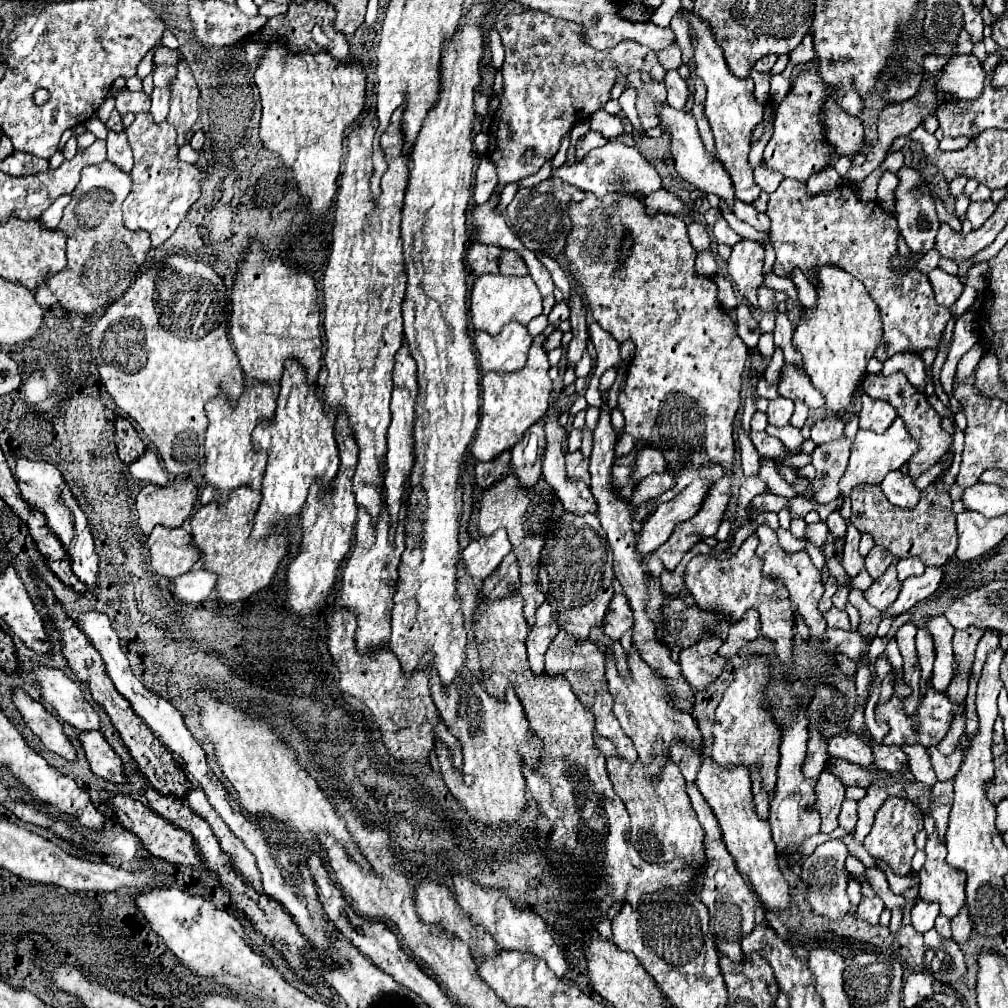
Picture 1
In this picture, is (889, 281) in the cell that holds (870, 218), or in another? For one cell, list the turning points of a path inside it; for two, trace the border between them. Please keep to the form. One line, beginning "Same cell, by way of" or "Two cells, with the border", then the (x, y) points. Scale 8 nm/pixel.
Same cell, by way of (873, 252)

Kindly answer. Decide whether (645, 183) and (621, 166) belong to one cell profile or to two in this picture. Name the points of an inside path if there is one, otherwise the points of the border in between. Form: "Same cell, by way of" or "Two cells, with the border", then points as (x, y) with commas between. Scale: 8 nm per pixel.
Same cell, by way of (635, 172)

